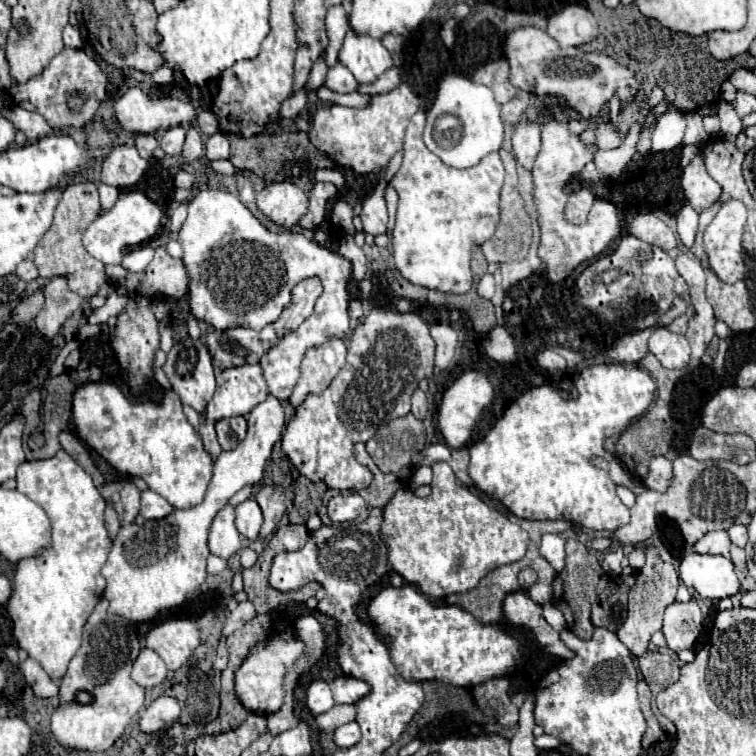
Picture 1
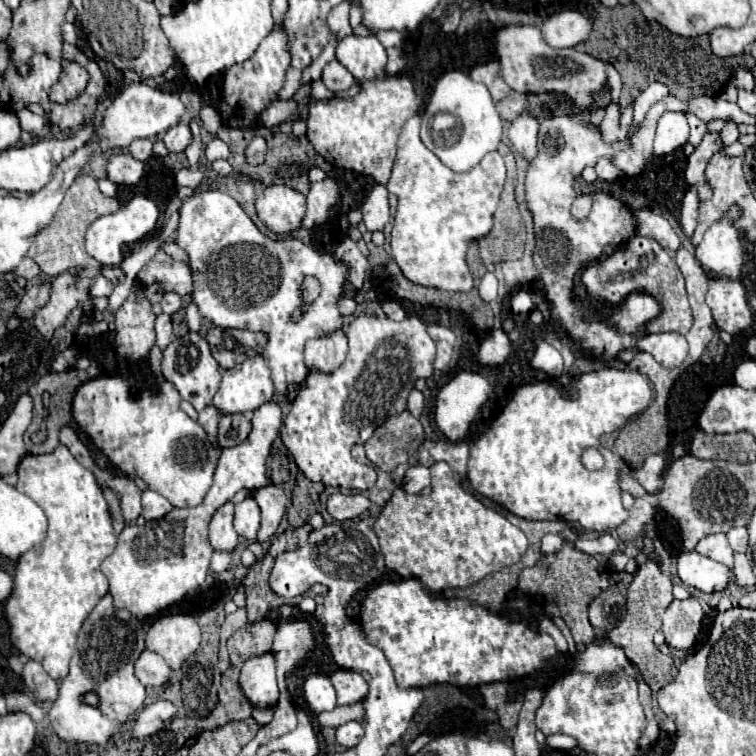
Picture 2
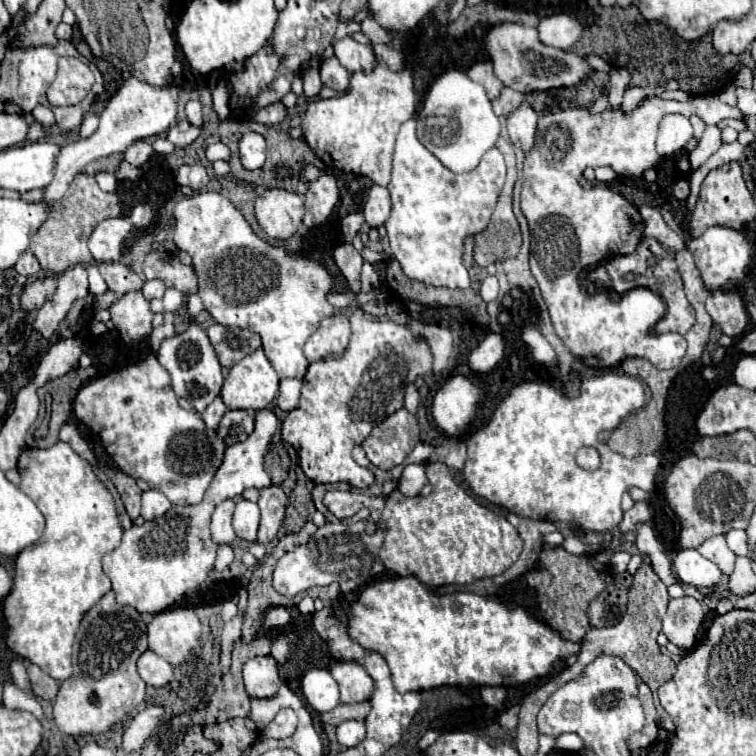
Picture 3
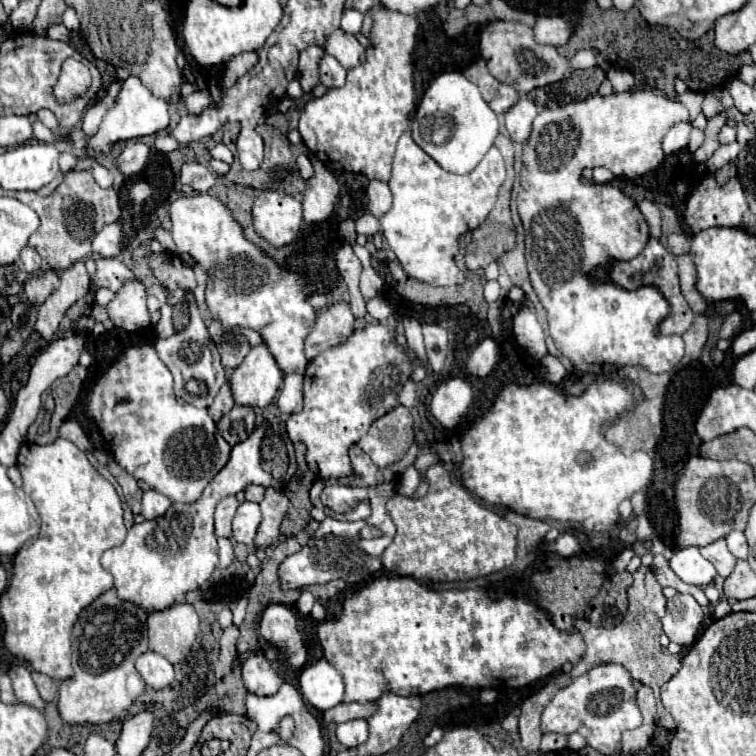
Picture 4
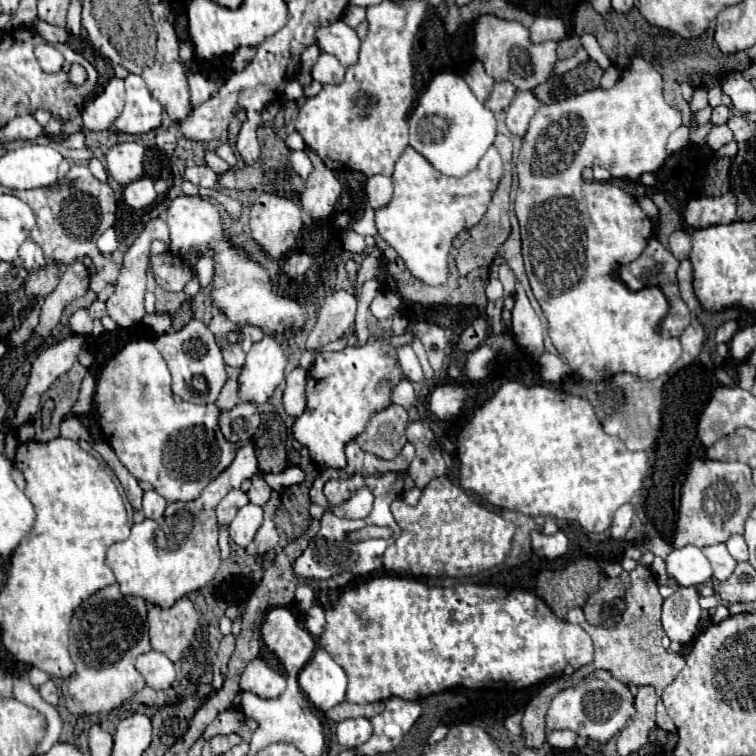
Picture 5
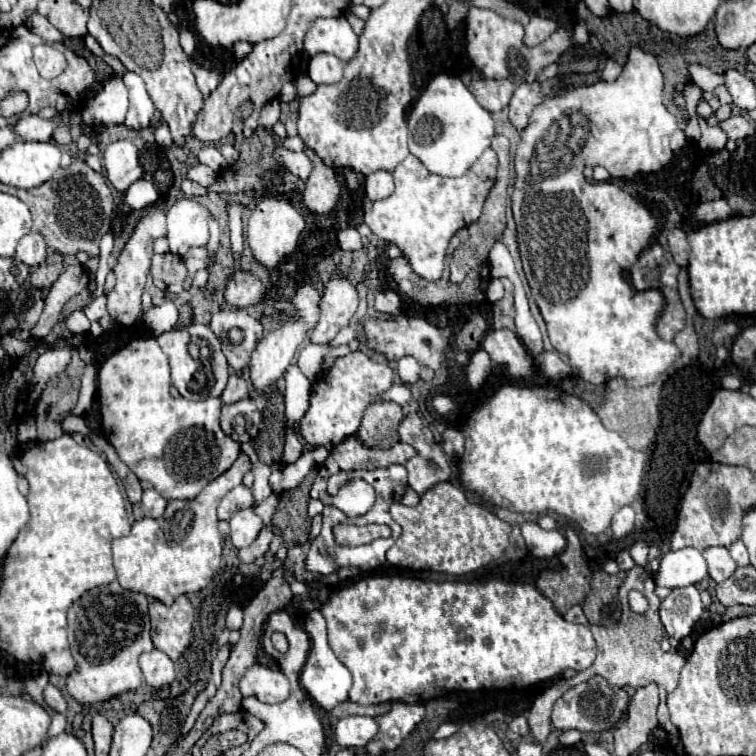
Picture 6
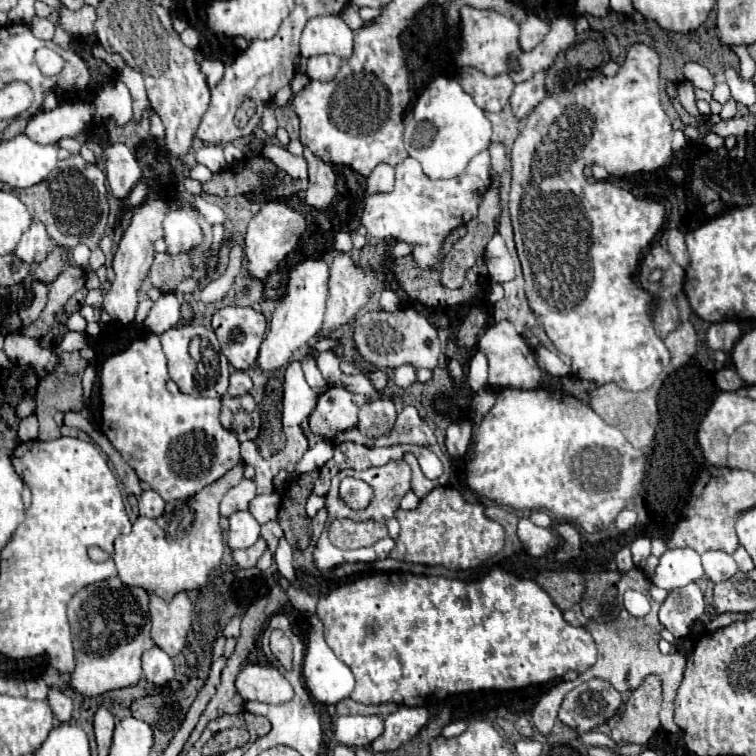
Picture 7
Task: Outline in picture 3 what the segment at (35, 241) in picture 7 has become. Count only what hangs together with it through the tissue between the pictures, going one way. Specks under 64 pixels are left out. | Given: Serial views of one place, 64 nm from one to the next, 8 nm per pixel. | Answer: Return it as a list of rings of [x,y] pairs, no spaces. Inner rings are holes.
[[[24,252],[22,256],[20,256],[20,260],[16,262],[16,266],[14,266],[22,276],[36,276],[36,274],[40,274],[40,262],[36,260],[36,256],[32,254],[32,252]]]

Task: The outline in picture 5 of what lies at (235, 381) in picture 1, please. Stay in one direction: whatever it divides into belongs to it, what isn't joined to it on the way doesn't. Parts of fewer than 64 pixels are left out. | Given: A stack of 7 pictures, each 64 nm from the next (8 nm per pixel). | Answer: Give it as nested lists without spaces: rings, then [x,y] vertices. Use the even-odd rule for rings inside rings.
[[[266,334],[254,344],[240,372],[240,398],[264,404],[274,388],[284,382],[284,372],[290,360],[290,344],[284,334]]]

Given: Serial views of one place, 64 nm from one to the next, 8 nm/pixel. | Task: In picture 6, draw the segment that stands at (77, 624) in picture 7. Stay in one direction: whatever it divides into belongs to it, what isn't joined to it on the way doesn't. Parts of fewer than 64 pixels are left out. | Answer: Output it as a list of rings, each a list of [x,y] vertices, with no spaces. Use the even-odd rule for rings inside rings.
[[[118,580],[92,588],[70,606],[68,630],[70,650],[76,660],[76,670],[66,680],[66,690],[72,698],[96,704],[142,686],[138,656],[154,648],[150,640],[146,594],[124,590]]]

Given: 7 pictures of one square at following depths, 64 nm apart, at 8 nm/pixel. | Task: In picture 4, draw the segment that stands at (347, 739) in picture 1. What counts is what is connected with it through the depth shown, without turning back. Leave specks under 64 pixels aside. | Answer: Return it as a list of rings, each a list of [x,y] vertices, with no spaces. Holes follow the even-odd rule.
[[[348,720],[338,724],[336,728],[338,742],[346,748],[360,746],[364,740],[368,740],[368,722],[366,720]]]

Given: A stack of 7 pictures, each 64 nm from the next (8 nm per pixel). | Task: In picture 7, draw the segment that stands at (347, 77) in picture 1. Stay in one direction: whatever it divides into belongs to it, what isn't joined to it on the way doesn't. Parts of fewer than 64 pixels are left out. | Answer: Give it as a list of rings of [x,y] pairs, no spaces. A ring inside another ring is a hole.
[[[322,54],[322,56],[312,56],[308,60],[308,76],[314,80],[332,80],[336,72],[340,70],[342,60],[336,54]]]

